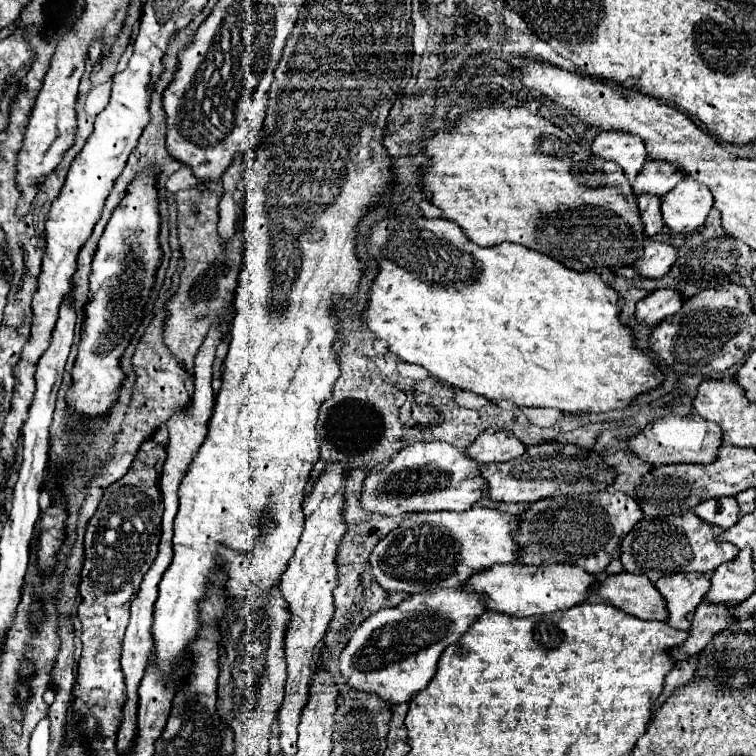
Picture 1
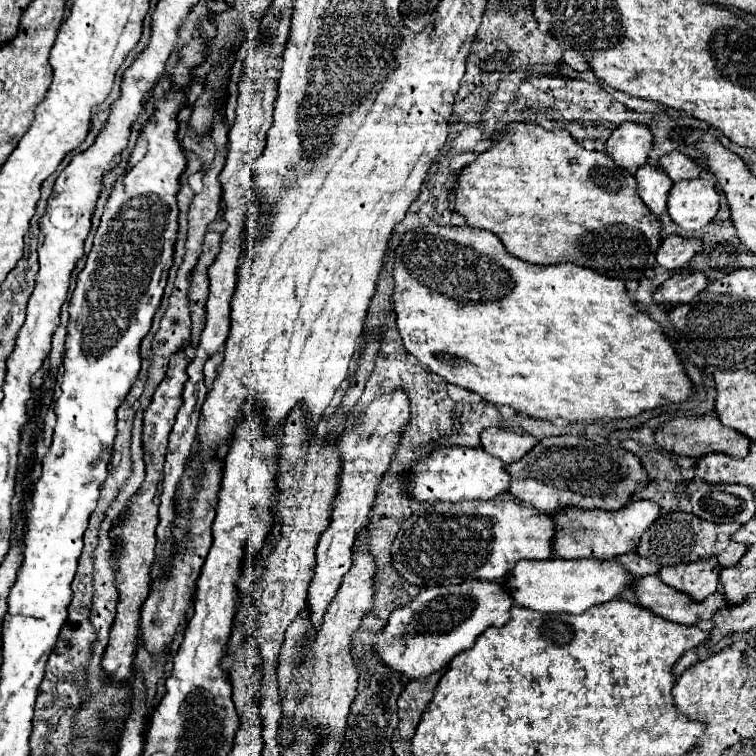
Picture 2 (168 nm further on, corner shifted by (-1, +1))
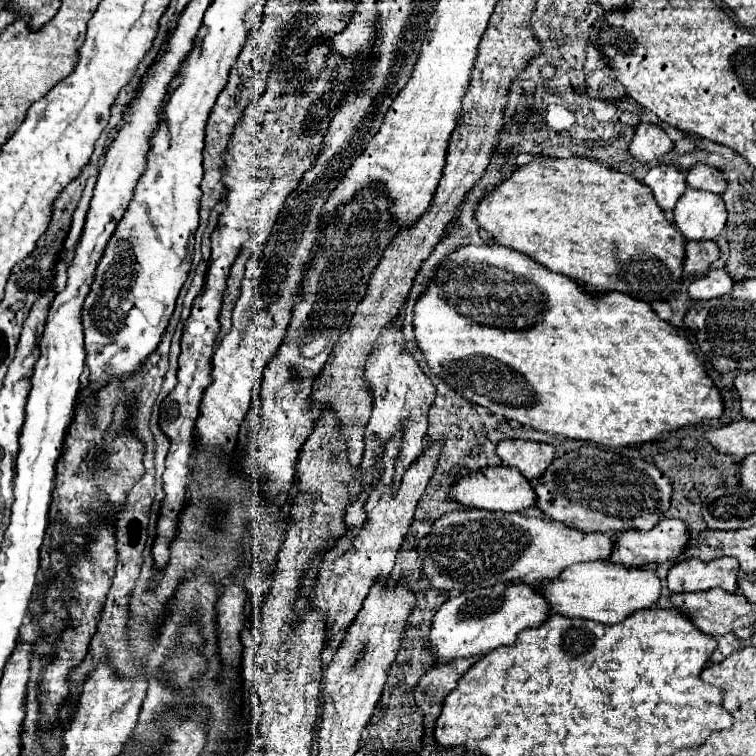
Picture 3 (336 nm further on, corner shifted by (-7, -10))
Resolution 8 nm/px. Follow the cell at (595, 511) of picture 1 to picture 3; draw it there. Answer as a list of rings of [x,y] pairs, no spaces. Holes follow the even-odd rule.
[[[663,520],[649,532],[617,532],[613,554],[607,562],[625,566],[645,566],[675,560],[687,546],[691,534],[683,520]]]

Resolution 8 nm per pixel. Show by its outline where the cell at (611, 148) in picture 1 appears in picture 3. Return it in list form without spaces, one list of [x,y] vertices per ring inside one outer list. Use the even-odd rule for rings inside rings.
[[[641,122],[637,126],[629,152],[633,154],[635,160],[655,162],[655,160],[661,160],[663,154],[671,152],[673,146],[675,146],[673,140],[665,134],[665,130],[661,126],[651,124],[651,122]]]

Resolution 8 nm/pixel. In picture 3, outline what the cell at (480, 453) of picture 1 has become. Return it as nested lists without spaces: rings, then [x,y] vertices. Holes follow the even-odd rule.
[[[505,440],[497,446],[499,458],[517,470],[529,480],[543,476],[545,468],[555,460],[555,448],[549,444],[529,442],[529,440]]]

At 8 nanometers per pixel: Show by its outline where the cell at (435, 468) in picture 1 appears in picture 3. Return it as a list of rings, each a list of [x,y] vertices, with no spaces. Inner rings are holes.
[[[491,466],[481,472],[475,472],[473,476],[463,476],[453,484],[453,500],[473,506],[473,508],[483,508],[483,510],[499,510],[499,512],[523,512],[537,502],[537,494],[531,486],[531,482],[517,472],[511,466]]]

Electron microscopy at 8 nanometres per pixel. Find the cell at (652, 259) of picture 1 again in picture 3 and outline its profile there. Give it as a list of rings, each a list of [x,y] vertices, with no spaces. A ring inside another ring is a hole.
[[[713,240],[705,242],[687,242],[685,274],[701,274],[719,258],[719,246]]]

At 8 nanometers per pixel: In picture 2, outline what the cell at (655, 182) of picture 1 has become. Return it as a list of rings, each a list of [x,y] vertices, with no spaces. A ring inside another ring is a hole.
[[[673,151],[665,157],[661,157],[657,167],[663,169],[673,183],[683,181],[683,179],[695,179],[701,175],[701,169],[703,169],[697,161],[693,161],[689,155],[681,153],[681,151]]]

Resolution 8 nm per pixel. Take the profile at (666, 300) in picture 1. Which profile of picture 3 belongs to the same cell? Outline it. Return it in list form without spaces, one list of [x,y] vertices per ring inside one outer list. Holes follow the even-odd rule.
[[[707,270],[705,274],[699,274],[691,286],[689,286],[689,294],[697,300],[709,300],[715,296],[723,296],[729,294],[733,290],[733,276],[729,272],[721,270]]]

